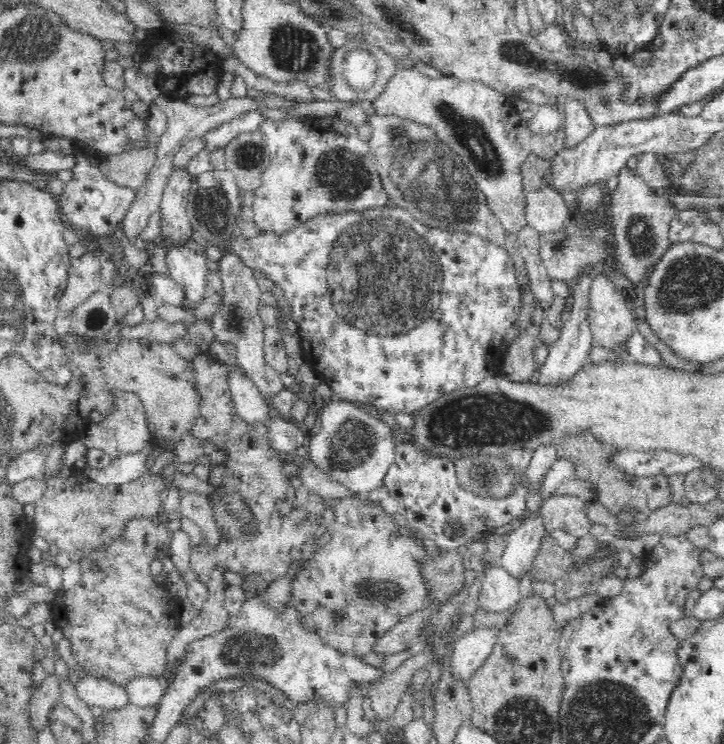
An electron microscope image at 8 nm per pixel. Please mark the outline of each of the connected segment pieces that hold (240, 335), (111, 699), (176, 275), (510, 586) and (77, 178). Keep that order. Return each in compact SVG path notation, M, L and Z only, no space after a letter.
M225 256L220 260L217 275L223 289L222 301L214 317L211 318L211 325L216 340L234 342L238 346L238 356L236 356L234 364L240 364L244 367L247 379L252 379L261 395L269 401L280 394L283 383L280 380L280 374L268 366L263 359L264 343L262 340L264 340L265 327L257 312L262 303L260 299L262 292L258 288L253 273L254 270L241 266L240 259L236 256Z
M90 673L78 678L75 689L89 709L98 706L101 710L117 710L129 704L124 686Z
M184 246L167 248L167 269L168 275L177 283L186 286L189 294L184 300L184 308L189 309L192 306L198 306L203 302L204 296L208 293L208 257L198 254L198 252Z
M499 561L488 567L482 579L477 605L486 612L502 612L517 604L522 597L520 580Z
M76 151L74 158L78 164L72 169L72 180L64 183L64 194L58 199L62 217L68 224L78 226L78 220L82 218L86 222L86 228L94 232L94 236L114 236L118 227L122 224L136 193L128 186L118 185L108 180L99 166L90 161L89 156L82 151Z

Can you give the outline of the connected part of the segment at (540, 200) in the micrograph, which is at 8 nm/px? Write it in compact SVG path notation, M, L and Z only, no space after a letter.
M552 186L527 195L527 225L536 229L542 237L561 229L572 216L563 194L556 192Z

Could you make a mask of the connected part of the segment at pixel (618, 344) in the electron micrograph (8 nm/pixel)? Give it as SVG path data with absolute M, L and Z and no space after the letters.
M599 270L593 272L589 286L587 317L595 344L616 352L624 351L626 338L635 330L635 318L632 317L632 312L630 312L630 308L626 304L619 285L612 282L610 278L603 276Z

